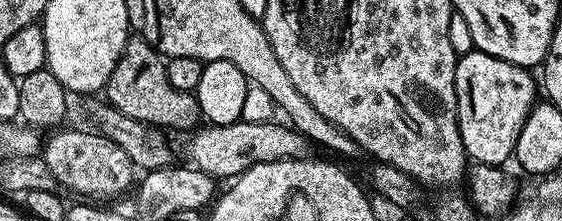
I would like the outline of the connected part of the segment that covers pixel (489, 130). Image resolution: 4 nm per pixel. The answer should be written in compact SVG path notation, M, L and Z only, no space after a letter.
M472 48L471 52L462 54L455 63L455 90L457 91L457 119L459 120L459 130L461 131L461 139L463 146L467 152L468 158L477 165L493 165L496 167L506 166L506 161L512 160L515 148L517 147L517 135L521 135L521 127L525 127L525 119L531 114L531 109L537 103L535 97L535 89L537 93L537 81L533 78L532 70L523 69L519 65L509 63L505 59L497 59L493 55L485 55L480 49Z

